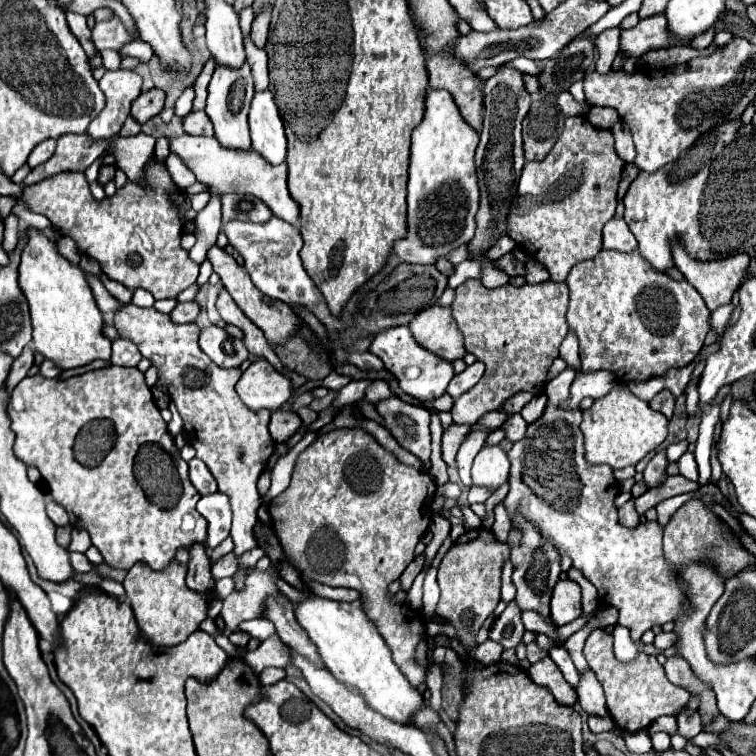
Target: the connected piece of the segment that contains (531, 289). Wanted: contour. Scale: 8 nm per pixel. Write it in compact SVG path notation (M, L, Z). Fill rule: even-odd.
M470 279L456 289L452 315L464 335L464 347L486 365L482 379L454 401L452 417L456 423L474 425L484 413L500 409L504 401L520 391L544 393L548 369L568 333L566 309L568 287L554 281L486 289L480 281Z

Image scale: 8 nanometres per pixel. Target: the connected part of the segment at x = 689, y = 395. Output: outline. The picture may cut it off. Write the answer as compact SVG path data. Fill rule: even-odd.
M696 381L686 389L686 411L690 417L696 415L696 407L698 407L698 391L696 391Z

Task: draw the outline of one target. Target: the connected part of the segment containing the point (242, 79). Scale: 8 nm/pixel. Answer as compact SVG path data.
M244 61L242 67L232 69L226 65L216 65L216 71L212 75L212 81L208 85L208 103L206 113L210 121L214 123L216 137L224 147L236 147L236 149L250 149L250 131L248 131L248 109L250 99L254 97L254 83L248 61Z

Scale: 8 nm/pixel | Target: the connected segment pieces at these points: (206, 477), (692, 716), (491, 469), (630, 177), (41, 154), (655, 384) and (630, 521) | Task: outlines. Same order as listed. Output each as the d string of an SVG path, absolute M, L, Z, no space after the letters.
M194 457L188 465L190 465L190 481L198 489L200 495L210 495L210 493L216 493L218 491L212 473L208 471L208 467L200 459Z
M684 711L684 713L680 713L676 719L678 719L678 733L680 733L684 739L688 739L688 741L702 731L700 717L698 717L696 711Z
M500 445L482 447L472 463L474 485L498 489L508 479L508 469L510 469L510 461Z
M626 163L623 169L622 178L619 183L617 200L622 200L628 191L630 183L637 177L639 173L638 167L634 163Z
M46 139L46 141L42 141L42 143L36 145L34 151L30 153L28 165L30 165L30 167L38 167L38 165L46 163L46 161L54 155L54 149L56 149L56 141L54 141L54 139Z
M662 377L648 381L631 381L627 385L634 395L646 402L649 402L656 393L665 388L664 379Z
M630 499L628 503L624 503L620 509L618 509L618 517L620 517L620 523L626 525L626 527L634 527L640 523L640 515L636 513L634 509L634 499Z

